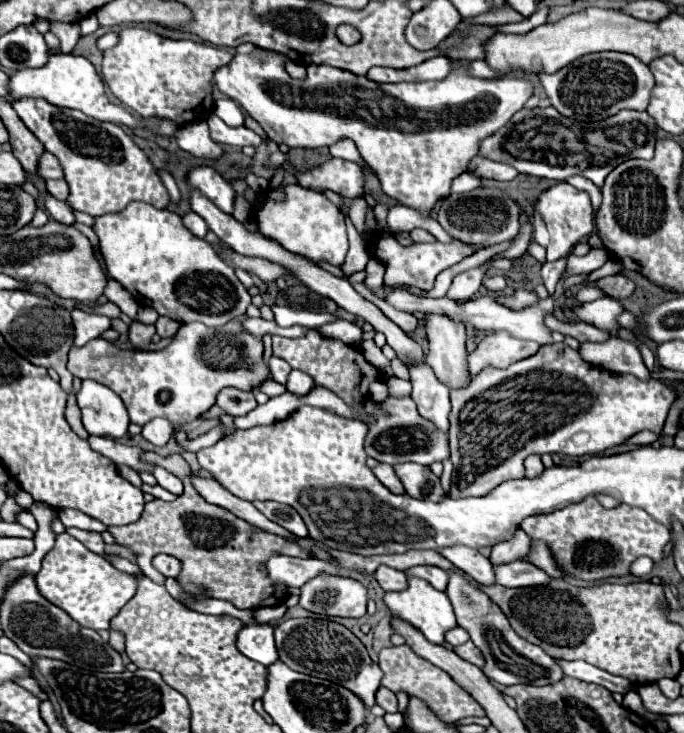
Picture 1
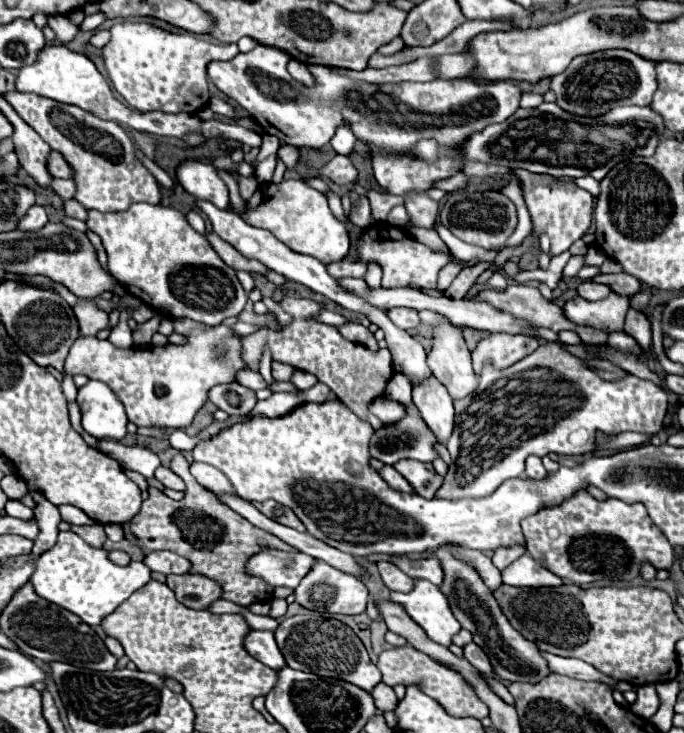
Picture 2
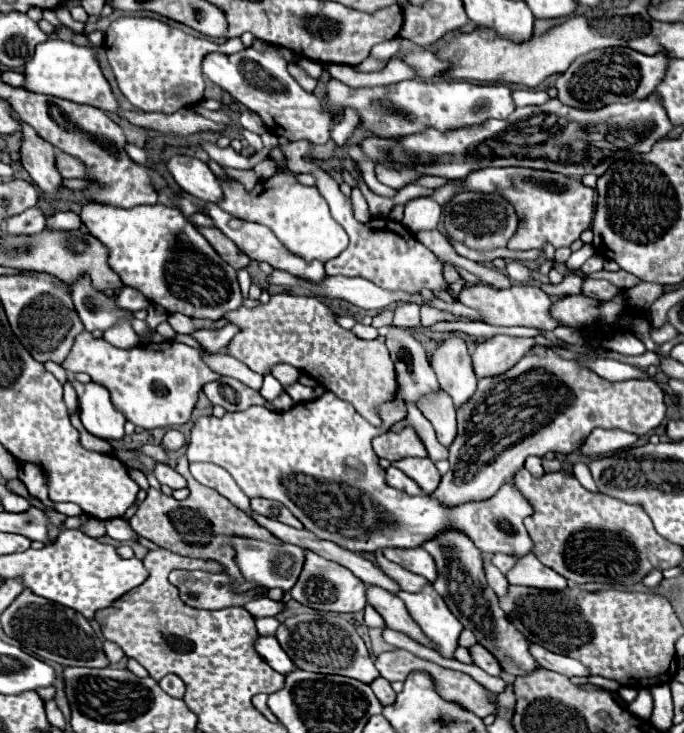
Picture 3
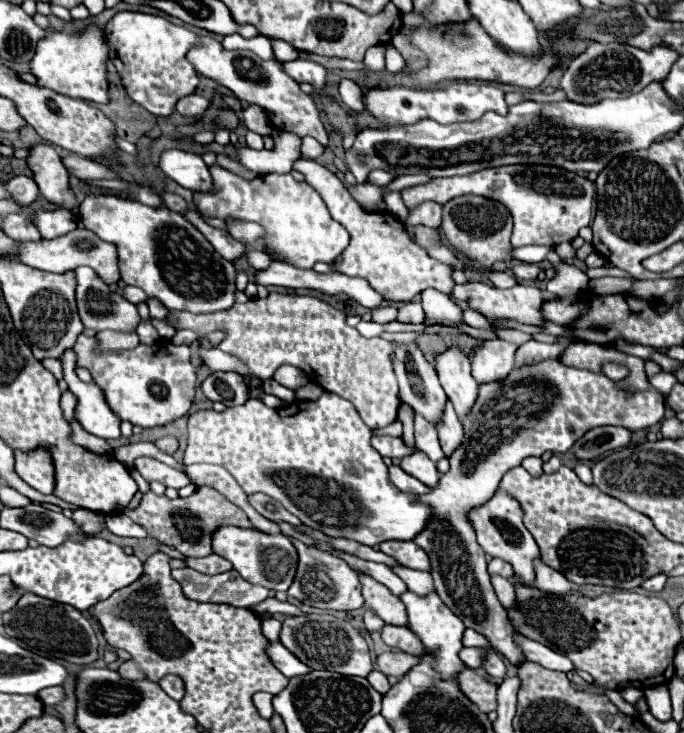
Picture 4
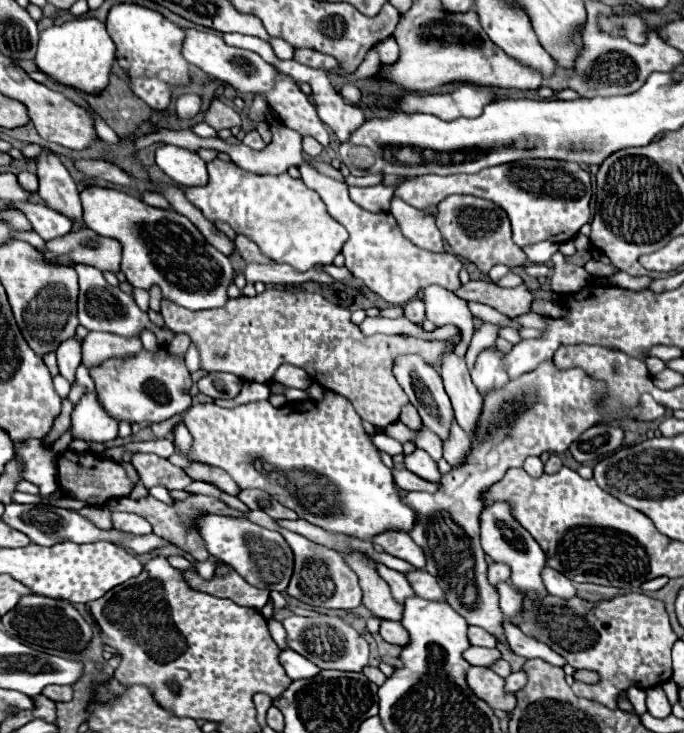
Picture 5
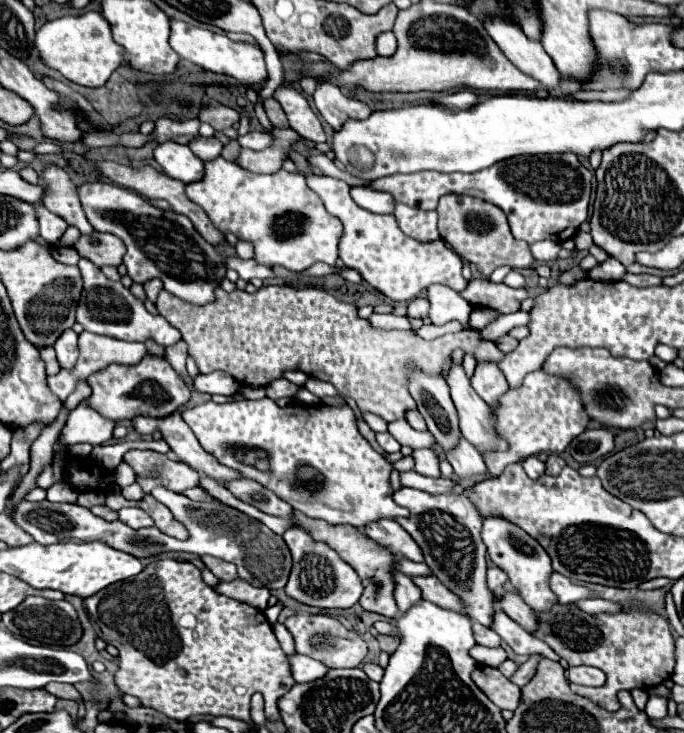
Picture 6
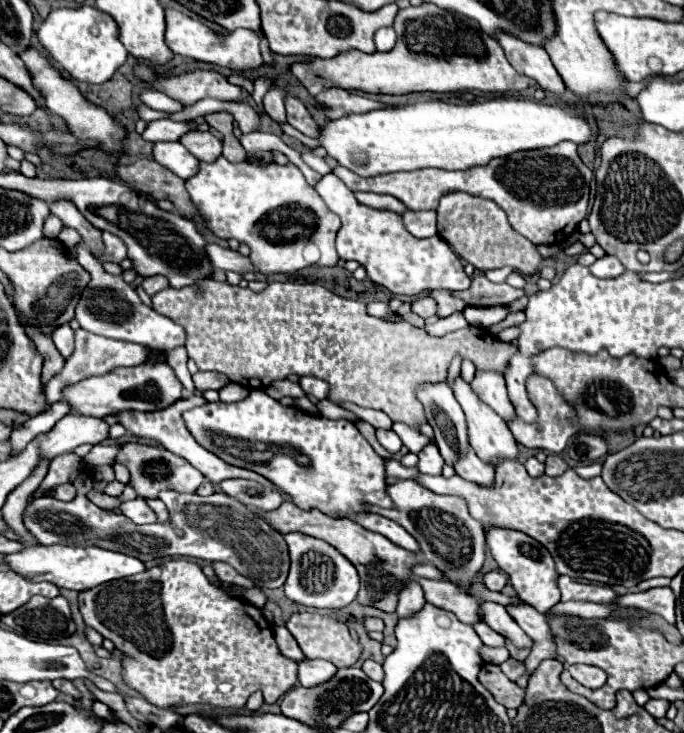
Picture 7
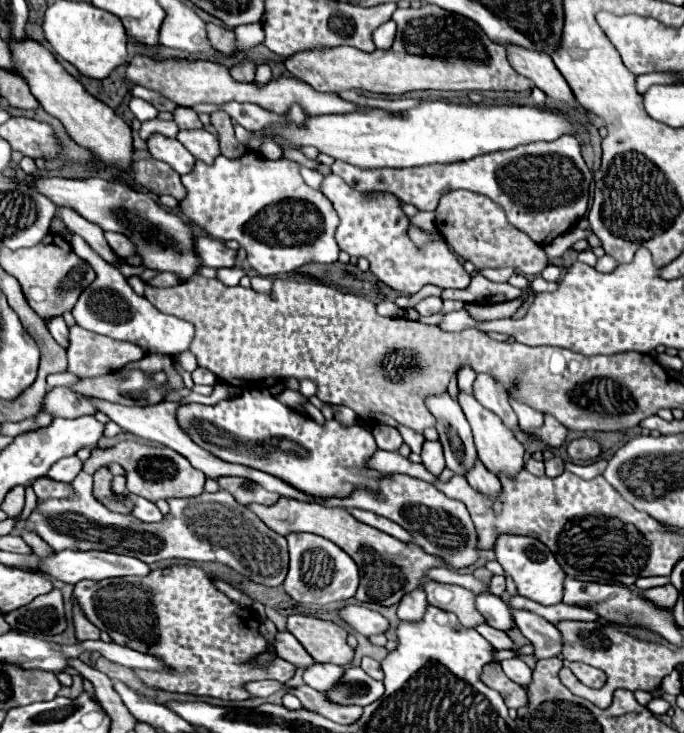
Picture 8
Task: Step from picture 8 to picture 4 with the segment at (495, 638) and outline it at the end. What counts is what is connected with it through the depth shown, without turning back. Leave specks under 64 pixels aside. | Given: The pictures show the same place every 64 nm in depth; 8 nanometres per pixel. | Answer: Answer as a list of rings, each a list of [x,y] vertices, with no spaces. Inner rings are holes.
[[[466,628],[466,632],[464,632],[464,646],[480,646],[480,648],[490,648],[490,644],[488,644],[488,638],[486,636],[482,636],[480,632],[476,632],[476,630],[472,630],[472,628]]]

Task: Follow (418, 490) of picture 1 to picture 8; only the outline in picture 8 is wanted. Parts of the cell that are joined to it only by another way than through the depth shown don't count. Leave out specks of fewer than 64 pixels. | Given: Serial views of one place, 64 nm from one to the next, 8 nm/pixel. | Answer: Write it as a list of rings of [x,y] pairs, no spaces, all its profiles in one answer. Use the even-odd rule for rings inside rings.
[[[426,440],[420,456],[422,456],[424,466],[426,466],[432,474],[440,476],[440,472],[444,470],[444,450],[440,448],[440,442],[430,442],[430,440]]]

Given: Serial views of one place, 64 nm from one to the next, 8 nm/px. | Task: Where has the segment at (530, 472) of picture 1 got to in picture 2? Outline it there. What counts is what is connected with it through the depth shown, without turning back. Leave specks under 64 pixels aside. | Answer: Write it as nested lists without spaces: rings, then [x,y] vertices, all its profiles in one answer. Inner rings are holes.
[[[528,456],[525,462],[525,474],[528,478],[534,478],[534,480],[542,480],[548,472],[544,470],[542,466],[542,460],[538,456]]]

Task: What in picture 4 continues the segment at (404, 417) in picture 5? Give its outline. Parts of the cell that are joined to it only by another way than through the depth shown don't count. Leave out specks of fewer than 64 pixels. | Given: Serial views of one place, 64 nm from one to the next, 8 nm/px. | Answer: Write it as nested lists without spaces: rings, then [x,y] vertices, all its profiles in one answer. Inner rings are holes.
[[[402,403],[399,407],[397,418],[403,424],[402,438],[405,444],[409,447],[414,447],[414,418],[412,408],[409,405],[404,405],[404,403]]]

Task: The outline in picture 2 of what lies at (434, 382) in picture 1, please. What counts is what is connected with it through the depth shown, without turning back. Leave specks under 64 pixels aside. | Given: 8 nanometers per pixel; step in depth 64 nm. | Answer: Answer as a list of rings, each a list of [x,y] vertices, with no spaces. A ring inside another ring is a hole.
[[[428,378],[412,390],[412,400],[428,428],[444,444],[454,428],[454,404],[448,390],[436,378]]]

